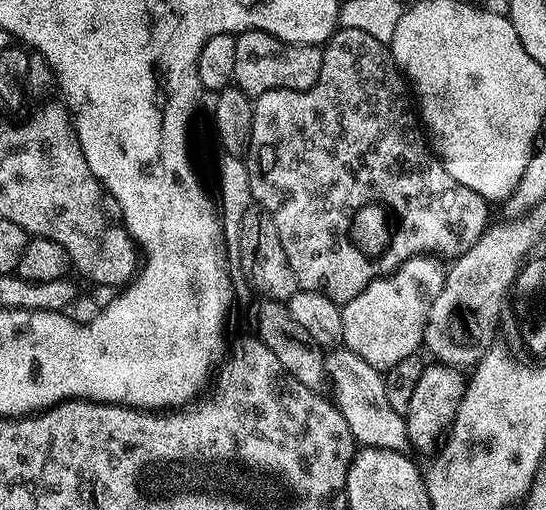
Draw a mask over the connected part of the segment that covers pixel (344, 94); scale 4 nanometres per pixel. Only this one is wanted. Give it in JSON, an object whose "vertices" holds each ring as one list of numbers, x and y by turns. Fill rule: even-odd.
{"vertices":[[339,28,327,39,322,52,321,76,313,88,270,90,254,99,255,115,245,151,245,173,254,205,267,209,264,211,273,220,277,236,281,236,281,248,285,248,299,288,321,292,329,300,342,304,353,300,357,292,388,268,401,265,415,254,434,252,454,260,469,252,489,226,489,203,477,196,477,192,457,184,435,157,412,109,404,71,395,65,384,43,373,40,367,32,357,32,357,28],[376,204,399,217,399,246,388,245,381,256,367,254,355,246,351,237,355,214]]}

